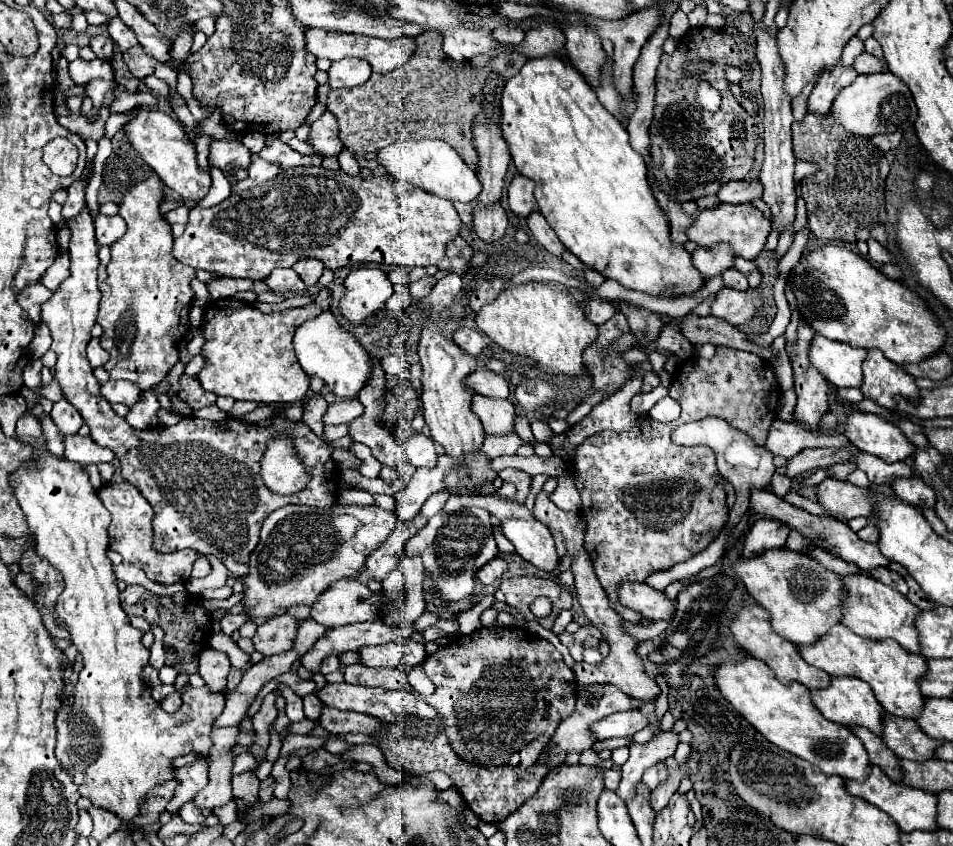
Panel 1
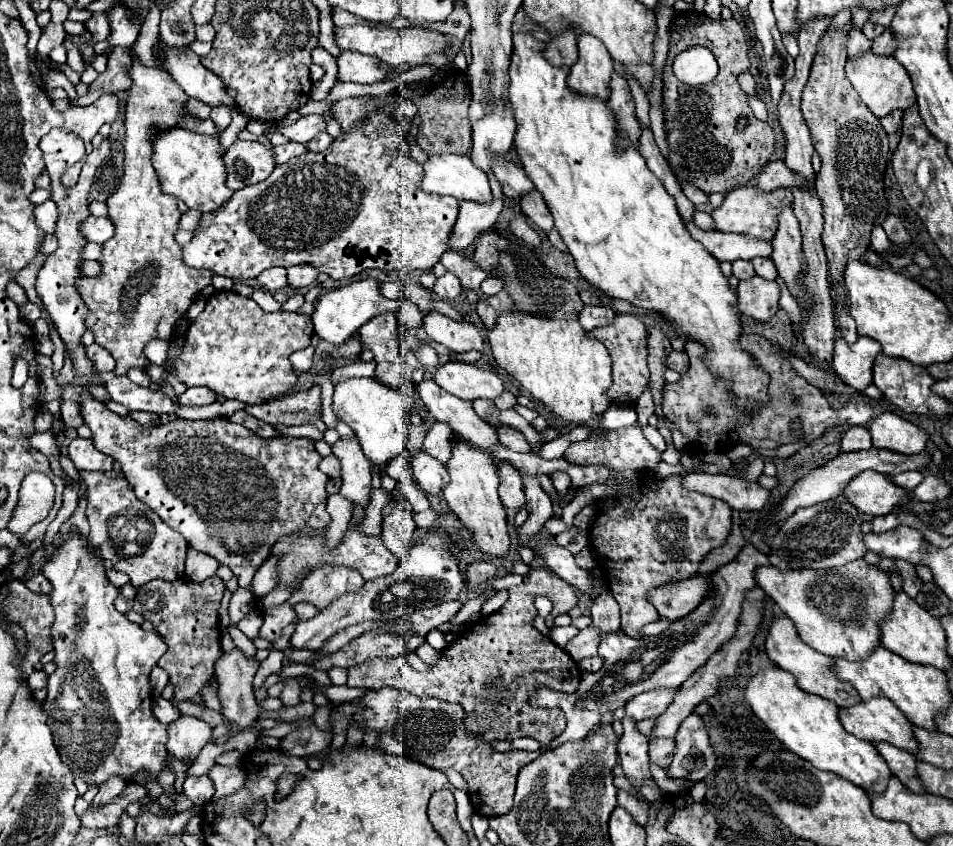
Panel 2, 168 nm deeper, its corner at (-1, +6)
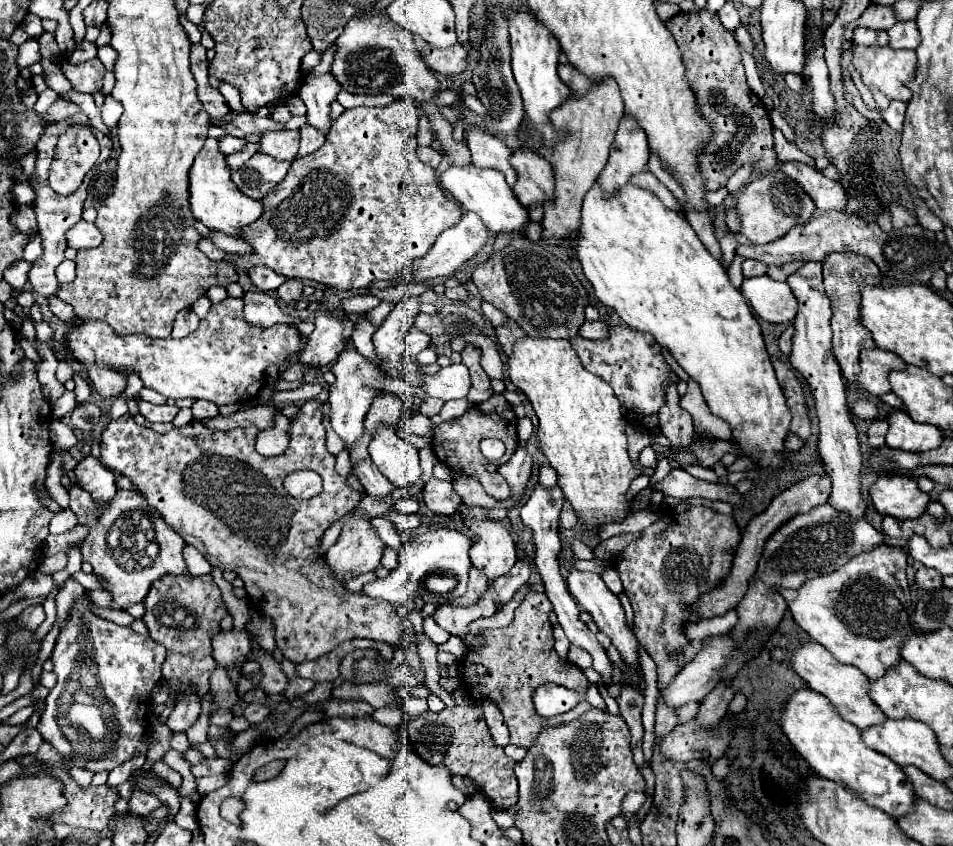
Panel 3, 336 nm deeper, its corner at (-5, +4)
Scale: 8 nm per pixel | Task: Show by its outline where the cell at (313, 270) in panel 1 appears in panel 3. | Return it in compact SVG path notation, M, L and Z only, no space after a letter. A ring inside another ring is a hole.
M288 279L280 285L280 289L276 293L284 303L296 303L302 297L302 289L304 289L304 285L298 279Z

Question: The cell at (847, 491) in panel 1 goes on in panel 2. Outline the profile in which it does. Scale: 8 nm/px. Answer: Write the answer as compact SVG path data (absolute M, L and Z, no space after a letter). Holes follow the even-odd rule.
M864 471L844 487L842 495L860 513L878 517L888 515L896 505L900 505L900 501L908 495L908 491L896 487L876 471Z

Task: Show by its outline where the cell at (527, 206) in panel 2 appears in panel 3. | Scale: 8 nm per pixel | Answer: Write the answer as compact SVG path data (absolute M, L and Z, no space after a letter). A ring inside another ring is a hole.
M520 147L512 153L510 161L518 177L512 191L524 207L544 203L552 197L554 173L552 165L544 157L540 157L534 149Z

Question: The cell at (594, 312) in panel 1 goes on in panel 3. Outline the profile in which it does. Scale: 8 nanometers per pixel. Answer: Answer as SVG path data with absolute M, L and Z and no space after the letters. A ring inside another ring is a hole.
M586 321L582 327L580 327L580 337L586 337L586 339L604 339L608 337L608 327L602 323L602 321Z

